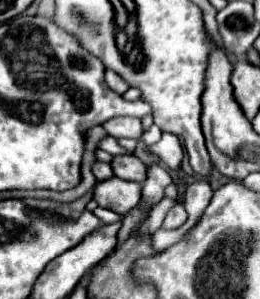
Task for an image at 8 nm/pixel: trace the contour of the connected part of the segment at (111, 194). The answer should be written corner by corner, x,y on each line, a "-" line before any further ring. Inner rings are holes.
110,177
110,179
104,179
104,181
96,183
92,197
100,207
106,207
106,209
112,209
112,211
124,215
134,205
138,205
140,189
142,189
140,183

